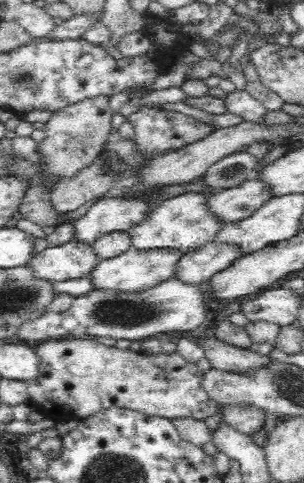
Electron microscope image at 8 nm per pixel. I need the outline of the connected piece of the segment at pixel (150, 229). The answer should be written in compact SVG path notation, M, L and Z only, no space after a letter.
M208 191L184 193L160 202L150 209L138 224L126 230L131 248L138 251L176 250L181 254L196 250L214 241L215 233L223 224L206 205Z

